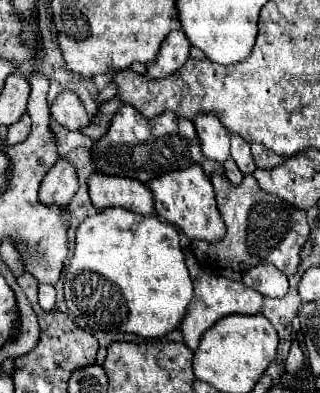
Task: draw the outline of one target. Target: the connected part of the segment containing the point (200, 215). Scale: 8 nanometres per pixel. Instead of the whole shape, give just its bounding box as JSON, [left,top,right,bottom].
[148,164,224,242]

